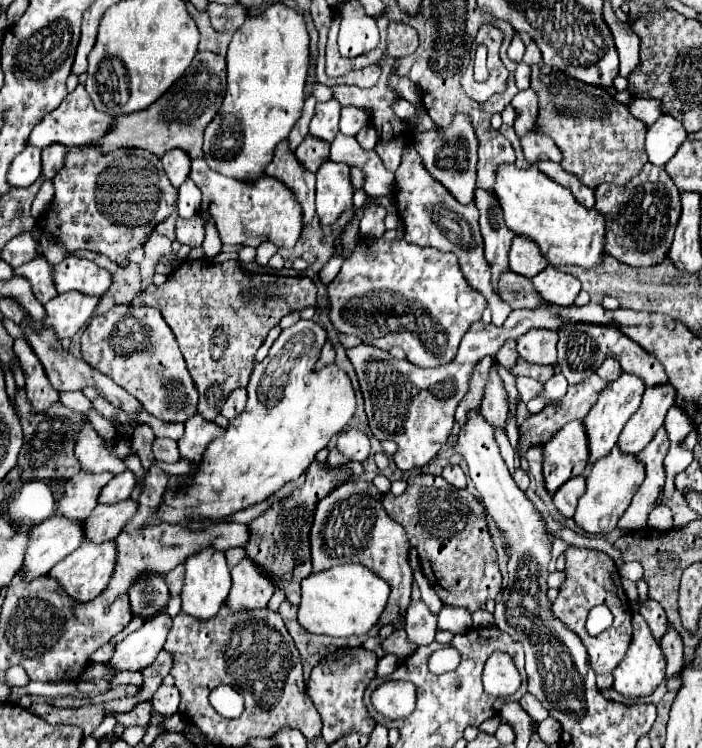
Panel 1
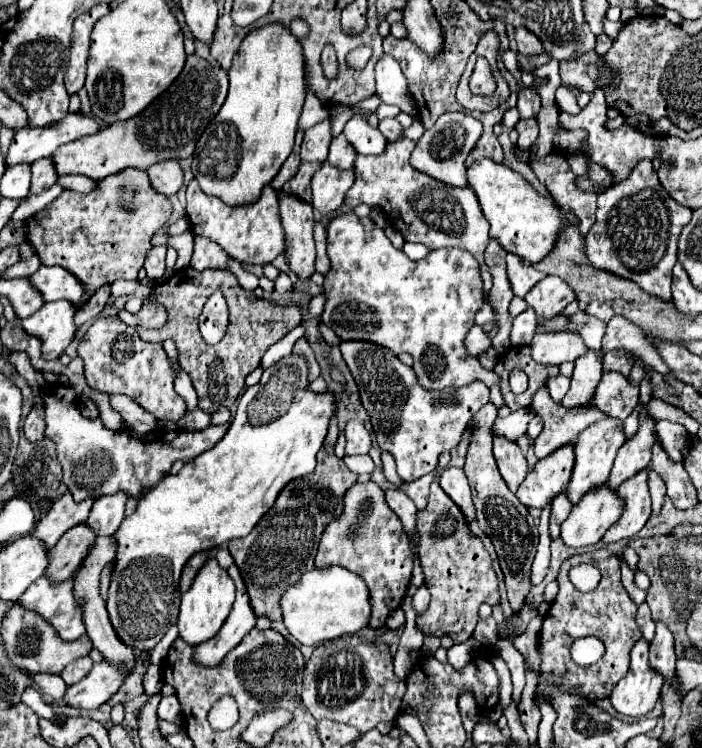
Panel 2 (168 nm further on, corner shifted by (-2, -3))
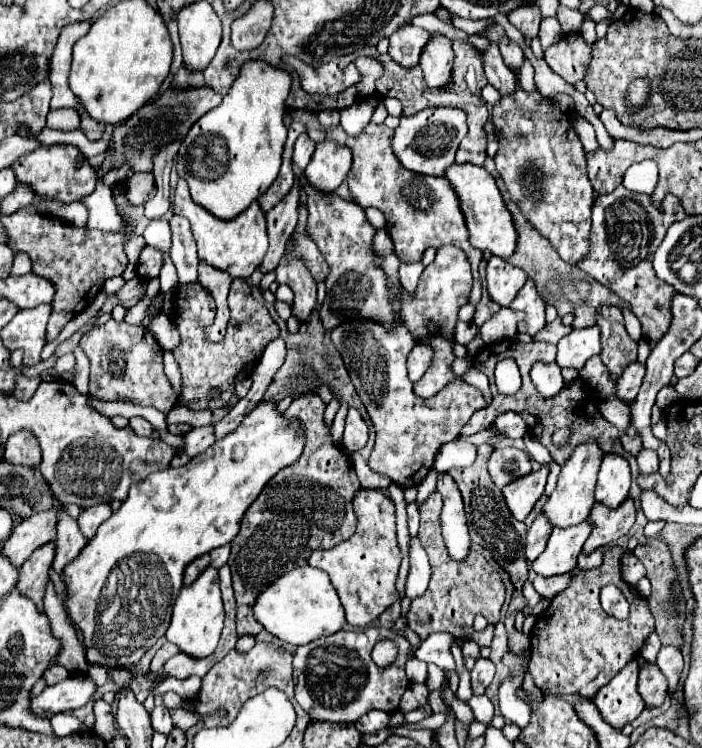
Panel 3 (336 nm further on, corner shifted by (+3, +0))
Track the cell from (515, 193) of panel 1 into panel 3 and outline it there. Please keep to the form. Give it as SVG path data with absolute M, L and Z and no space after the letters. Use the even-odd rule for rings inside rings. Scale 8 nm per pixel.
M451 164L445 176L449 178L449 182L459 194L461 210L465 214L467 228L469 228L469 242L479 250L489 250L495 256L509 258L511 252L515 252L517 228L495 184L495 178L483 166L475 166L475 164Z

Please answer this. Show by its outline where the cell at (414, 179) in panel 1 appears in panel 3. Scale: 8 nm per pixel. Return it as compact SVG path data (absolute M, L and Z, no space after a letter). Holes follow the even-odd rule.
M369 124L357 138L347 136L343 128L337 126L333 130L327 130L327 138L351 148L353 168L347 176L351 198L361 208L375 206L385 214L387 232L395 244L395 252L399 258L407 262L417 262L427 246L439 248L445 244L459 246L469 256L473 266L473 278L475 278L469 302L475 306L481 300L481 282L479 282L477 266L483 254L477 248L471 248L471 242L467 240L467 222L463 220L463 212L459 208L459 198L455 196L455 188L447 184L447 178L423 176L403 168L391 148L393 130L387 128L385 124L379 126Z

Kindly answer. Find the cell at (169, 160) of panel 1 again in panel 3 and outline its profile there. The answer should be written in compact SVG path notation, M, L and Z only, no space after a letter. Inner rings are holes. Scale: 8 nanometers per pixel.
M135 172L127 180L127 190L125 196L133 204L143 204L155 190L155 176L153 172Z

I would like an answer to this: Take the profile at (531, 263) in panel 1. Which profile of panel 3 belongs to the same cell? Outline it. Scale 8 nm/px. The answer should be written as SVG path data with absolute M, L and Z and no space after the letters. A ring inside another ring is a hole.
M493 256L489 260L487 288L491 300L495 300L497 304L509 306L525 282L527 282L527 272L521 272L521 268L515 268L513 264L509 264L499 256Z

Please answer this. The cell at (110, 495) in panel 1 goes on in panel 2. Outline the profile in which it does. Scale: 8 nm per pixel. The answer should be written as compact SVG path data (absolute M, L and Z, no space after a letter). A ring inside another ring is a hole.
M116 493L94 501L92 511L86 519L86 525L94 531L94 535L112 535L120 527L124 519L126 499L128 497L124 493Z

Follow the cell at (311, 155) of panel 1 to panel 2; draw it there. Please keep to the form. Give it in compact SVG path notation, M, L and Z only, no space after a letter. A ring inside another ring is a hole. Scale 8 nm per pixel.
M302 163L296 177L292 177L292 181L288 181L282 191L286 195L292 195L292 197L298 197L306 203L312 203L312 193L310 193L310 179L312 175L318 171L320 163Z

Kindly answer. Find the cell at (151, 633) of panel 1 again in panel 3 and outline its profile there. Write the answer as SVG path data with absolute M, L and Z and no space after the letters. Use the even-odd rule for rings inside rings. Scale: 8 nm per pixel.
M71 676L55 686L47 686L39 696L35 696L31 700L31 710L41 718L51 718L53 714L75 710L93 702L95 692L97 684L91 680L91 676Z

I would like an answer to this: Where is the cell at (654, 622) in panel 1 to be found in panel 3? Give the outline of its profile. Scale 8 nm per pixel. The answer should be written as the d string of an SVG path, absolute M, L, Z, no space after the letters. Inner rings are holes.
M645 660L639 674L639 692L645 698L647 706L661 706L667 696L667 678L659 670L657 664L651 664Z

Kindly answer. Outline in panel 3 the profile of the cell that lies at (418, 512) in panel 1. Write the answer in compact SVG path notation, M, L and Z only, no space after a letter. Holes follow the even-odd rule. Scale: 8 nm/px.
M433 492L419 508L421 512L421 528L419 528L419 540L429 554L429 564L431 564L431 582L427 592L421 598L415 598L411 602L407 620L409 626L419 634L421 642L427 640L429 634L433 632L449 632L455 638L469 638L473 632L473 618L475 614L483 614L487 622L497 622L499 620L499 610L505 600L505 586L499 578L499 574L487 564L483 556L479 556L475 550L469 552L467 560L451 560L443 536L441 536L441 494Z

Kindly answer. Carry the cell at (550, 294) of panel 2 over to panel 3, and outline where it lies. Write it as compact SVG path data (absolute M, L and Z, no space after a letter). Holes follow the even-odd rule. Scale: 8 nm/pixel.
M529 278L525 282L525 286L521 288L521 292L517 294L517 298L511 302L513 310L523 310L525 312L525 320L521 320L517 324L517 330L529 336L535 336L543 326L545 326L545 300L541 300L535 282Z

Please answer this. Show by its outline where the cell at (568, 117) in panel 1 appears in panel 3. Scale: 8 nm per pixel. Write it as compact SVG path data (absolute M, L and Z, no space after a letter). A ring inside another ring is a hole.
M507 36L501 38L501 42L499 42L499 50L501 50L501 56L503 56L507 68L511 68L511 70L519 70L519 68L523 66L523 62L525 62L525 54L523 54L523 50L521 50L515 42L511 42Z

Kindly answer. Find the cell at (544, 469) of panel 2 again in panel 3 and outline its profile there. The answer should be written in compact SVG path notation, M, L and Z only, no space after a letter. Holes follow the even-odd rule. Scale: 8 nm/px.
M543 464L537 472L531 472L503 488L507 506L517 520L525 520L527 514L533 510L535 502L541 498L545 490L547 476L549 476L549 466Z

